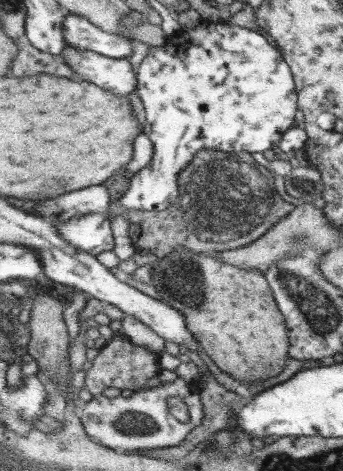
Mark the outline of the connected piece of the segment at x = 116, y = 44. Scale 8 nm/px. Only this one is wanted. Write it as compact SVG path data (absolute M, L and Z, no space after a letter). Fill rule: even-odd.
M70 13L66 20L66 43L80 51L94 51L109 58L130 59L135 53L136 42L124 34L108 32L93 24L89 18Z

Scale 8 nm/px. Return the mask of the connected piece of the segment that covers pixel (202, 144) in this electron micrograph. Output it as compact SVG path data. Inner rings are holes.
M204 20L200 27L192 31L180 31L178 34L174 34L170 39L168 45L164 47L152 48L148 56L137 67L138 69L138 91L137 94L144 102L147 121L145 125L146 134L151 136L151 139L155 142L156 155L154 161L150 165L146 166L137 172L131 182L129 191L126 196L114 200L111 203L111 212L114 214L120 214L126 217L128 211L147 211L152 214L154 211L168 211L181 195L181 172L193 164L197 159L198 154L205 149L216 149L222 152L228 152L230 154L236 152L250 152L250 153L263 153L280 146L282 139L285 138L285 134L294 126L296 122L296 114L300 108L300 100L297 88L297 81L293 74L293 68L290 63L286 61L285 54L278 48L277 44L273 40L268 40L264 34L256 32L254 30L248 30L248 28L240 28L240 26L230 26L227 22L209 22Z

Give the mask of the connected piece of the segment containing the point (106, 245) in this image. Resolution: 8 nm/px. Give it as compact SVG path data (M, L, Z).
M88 213L77 215L58 223L61 233L77 247L96 256L116 248L116 238L112 237L110 215Z

